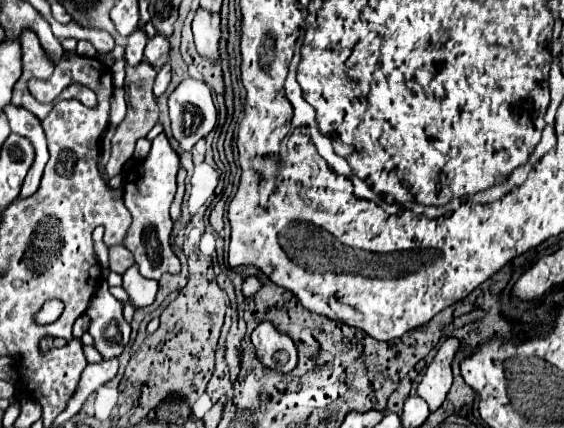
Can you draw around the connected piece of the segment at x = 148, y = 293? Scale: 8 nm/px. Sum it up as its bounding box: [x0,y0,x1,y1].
[122,265,158,309]

